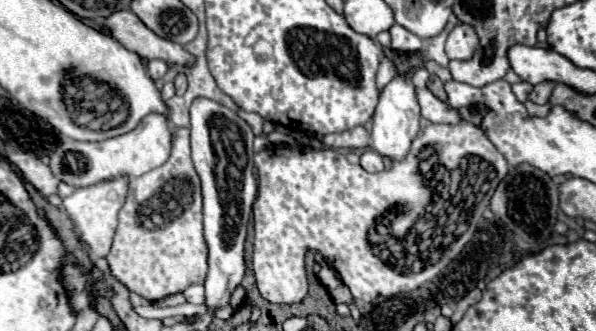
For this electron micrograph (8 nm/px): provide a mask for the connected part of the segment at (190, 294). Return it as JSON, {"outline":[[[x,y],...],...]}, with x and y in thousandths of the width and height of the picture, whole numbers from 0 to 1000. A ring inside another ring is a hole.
{"outline":[[[315,864],[315,870],[309,876],[309,900],[312,900],[315,912],[336,918],[339,906],[346,906],[346,900],[342,900],[342,864]],[[329,906],[336,906],[336,912],[329,912]]]}

